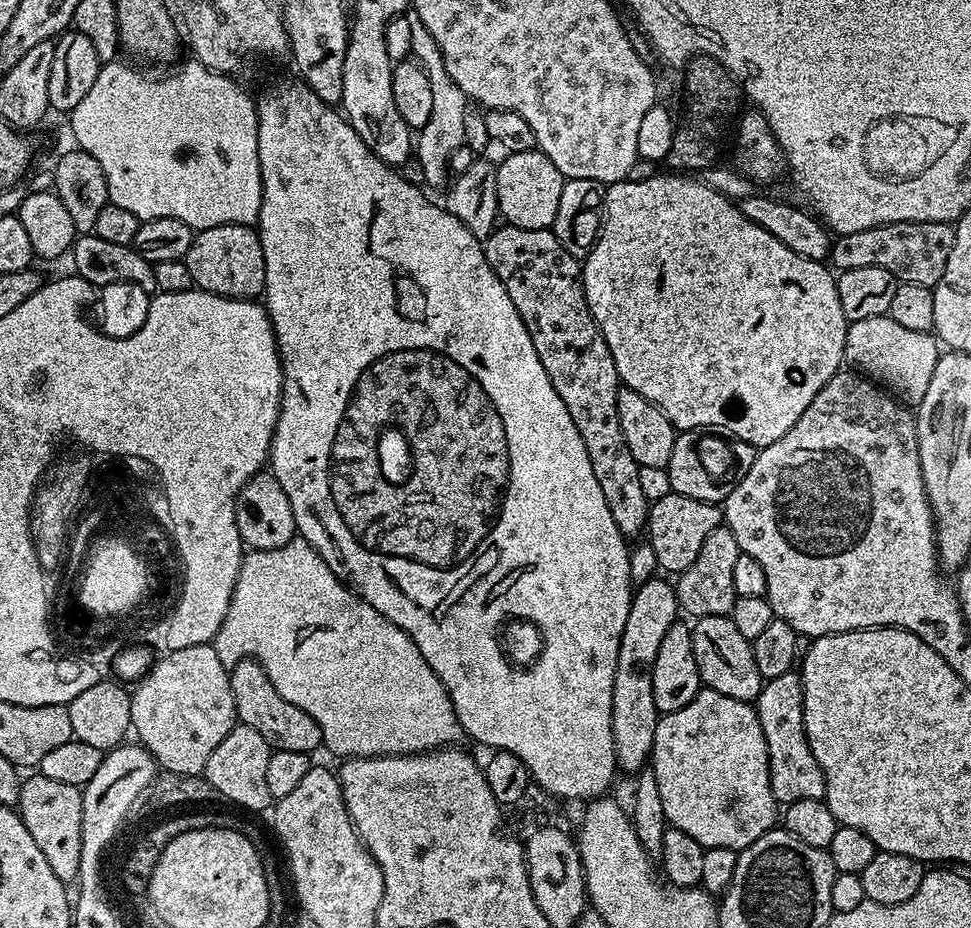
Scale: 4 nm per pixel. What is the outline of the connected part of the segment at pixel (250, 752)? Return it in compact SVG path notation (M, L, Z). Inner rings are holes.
M237 723L230 734L226 734L222 742L218 742L218 747L214 749L214 754L210 754L210 762L206 762L202 775L212 783L216 793L221 797L225 796L230 803L237 804L240 808L249 808L252 812L260 812L273 803L266 786L266 762L270 762L272 751L266 738L258 734L258 730L250 730L250 726Z

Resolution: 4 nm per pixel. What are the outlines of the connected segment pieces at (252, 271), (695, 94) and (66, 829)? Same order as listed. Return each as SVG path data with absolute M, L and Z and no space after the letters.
M219 224L199 229L192 237L192 245L190 250L186 250L183 261L186 270L190 270L193 285L204 292L213 292L228 300L256 300L263 297L266 286L266 258L262 258L262 242L255 227L246 224Z
M701 54L692 57L683 65L682 72L684 88L688 91L688 125L677 127L674 146L666 164L680 174L700 174L720 156L719 146L712 141L716 136L716 124L712 120L720 120L723 116L735 117L741 111L742 89L739 80L712 56Z
M39 774L23 781L20 786L18 811L30 838L38 845L38 850L46 857L50 870L66 886L78 877L78 866L82 858L82 798L80 788L70 786L70 782L57 782Z

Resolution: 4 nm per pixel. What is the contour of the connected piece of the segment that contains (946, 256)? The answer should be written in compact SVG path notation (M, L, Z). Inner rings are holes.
M890 222L889 224L879 224L870 230L854 230L854 234L837 235L832 241L830 264L833 269L840 272L858 270L858 266L882 266L882 270L890 270L890 274L894 274L894 278L901 284L926 286L933 289L938 282L942 282L946 262L950 262L950 250L954 250L955 237L955 223Z

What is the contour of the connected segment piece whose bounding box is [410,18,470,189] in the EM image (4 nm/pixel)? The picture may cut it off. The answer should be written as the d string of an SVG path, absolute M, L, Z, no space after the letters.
M415 18L410 19L410 42L412 56L430 78L430 95L434 98L434 110L430 110L430 122L426 122L426 126L419 129L414 140L414 160L420 163L420 172L425 180L423 183L429 189L440 188L448 180L448 163L451 162L452 155L459 148L465 147L464 135L466 118L470 113L470 101L464 91L450 78L438 42L430 38L430 30L426 30L426 26L422 26L422 22Z

